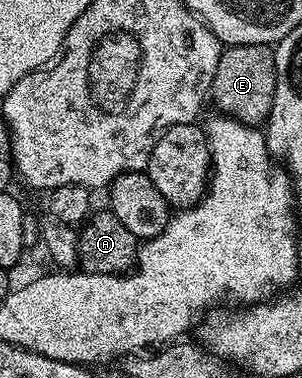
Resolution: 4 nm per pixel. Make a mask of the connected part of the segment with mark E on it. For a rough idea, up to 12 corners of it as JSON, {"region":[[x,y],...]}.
{"region":[[230,44],[215,70],[211,104],[261,126],[275,102],[268,44]]}

